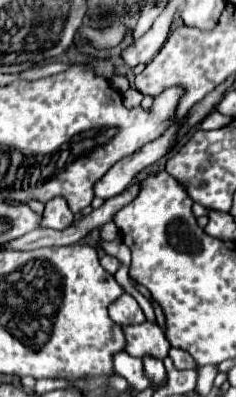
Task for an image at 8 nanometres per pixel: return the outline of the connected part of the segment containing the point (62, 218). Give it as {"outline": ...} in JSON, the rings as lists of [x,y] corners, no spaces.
{"outline":[[[51,198],[45,204],[45,212],[43,212],[43,228],[55,228],[55,230],[63,230],[73,222],[73,212],[67,204],[67,200],[63,198]]]}

